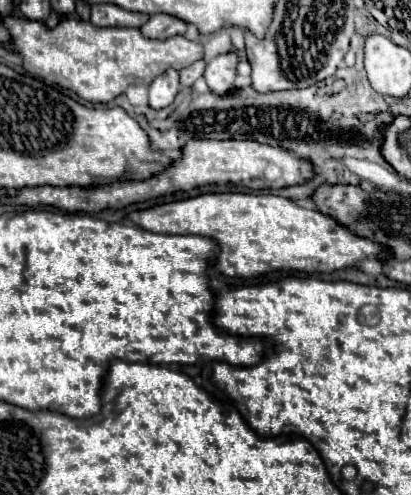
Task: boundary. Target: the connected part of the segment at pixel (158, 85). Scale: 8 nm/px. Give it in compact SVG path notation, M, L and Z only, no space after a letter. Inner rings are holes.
M168 69L166 73L158 75L152 85L150 85L150 107L152 109L162 109L168 107L176 93L180 91L180 77L176 69Z

